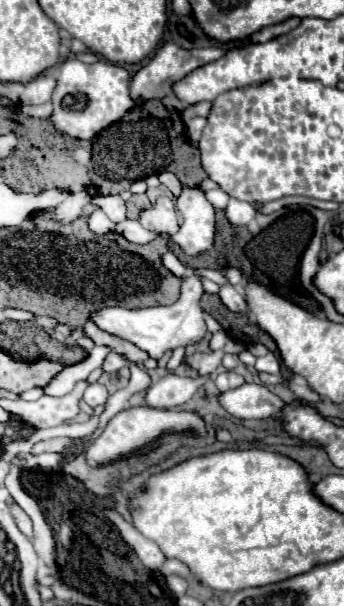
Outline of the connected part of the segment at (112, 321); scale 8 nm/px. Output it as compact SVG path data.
M192 272L184 284L182 284L182 294L174 304L168 306L154 306L154 308L142 308L142 310L126 310L126 308L102 308L94 314L90 314L90 320L96 322L102 330L116 334L124 340L130 340L138 348L146 350L154 360L160 360L164 352L176 350L180 346L194 346L204 340L208 334L206 330L206 320L204 320L204 310L200 308L200 296L204 294L202 288L202 276Z

